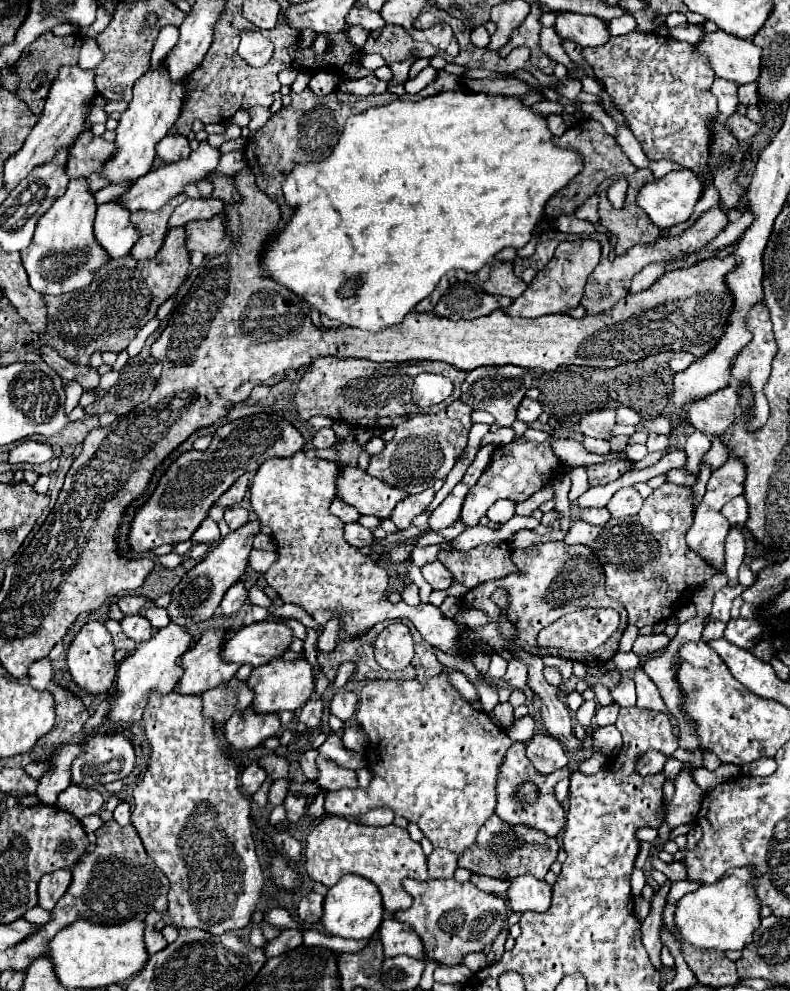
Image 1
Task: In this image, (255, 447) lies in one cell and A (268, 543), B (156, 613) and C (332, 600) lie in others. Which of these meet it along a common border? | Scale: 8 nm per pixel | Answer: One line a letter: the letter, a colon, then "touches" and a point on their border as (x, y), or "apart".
A: apart
B: apart
C: touches (276, 457)

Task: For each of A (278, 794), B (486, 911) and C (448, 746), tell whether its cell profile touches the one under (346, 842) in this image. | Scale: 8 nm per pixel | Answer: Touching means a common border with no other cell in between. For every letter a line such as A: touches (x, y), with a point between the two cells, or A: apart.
A: apart
B: touches (408, 892)
C: touches (341, 816)

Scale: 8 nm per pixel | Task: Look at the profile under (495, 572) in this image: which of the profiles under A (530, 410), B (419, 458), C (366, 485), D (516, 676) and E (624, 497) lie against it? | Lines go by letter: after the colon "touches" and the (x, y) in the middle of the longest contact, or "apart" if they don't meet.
A: apart
B: apart
C: apart
D: apart
E: apart

